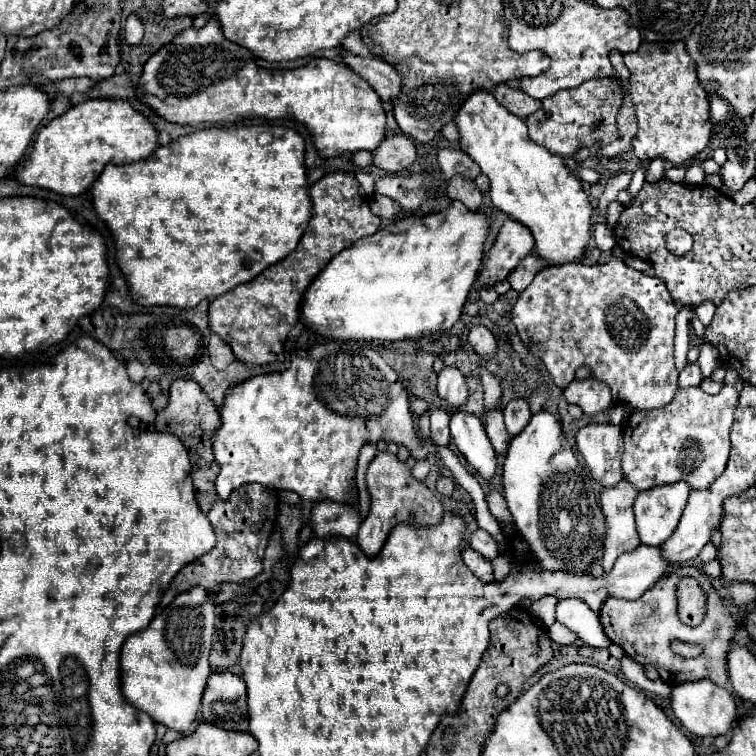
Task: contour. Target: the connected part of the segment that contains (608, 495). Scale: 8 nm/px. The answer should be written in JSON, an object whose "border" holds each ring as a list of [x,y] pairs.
{"border":[[[621,479],[615,489],[603,489],[601,511],[607,521],[605,541],[603,541],[603,571],[608,573],[620,554],[637,549],[639,537],[633,521],[633,501],[639,491]]]}

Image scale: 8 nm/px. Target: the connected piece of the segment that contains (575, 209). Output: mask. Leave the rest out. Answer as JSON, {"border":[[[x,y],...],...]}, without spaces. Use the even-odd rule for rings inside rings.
{"border":[[[489,91],[471,93],[459,109],[455,123],[461,133],[461,149],[491,181],[491,199],[495,207],[533,233],[535,255],[547,265],[581,263],[591,237],[593,207],[579,179],[565,167],[563,157],[533,143],[525,121],[507,113]]]}

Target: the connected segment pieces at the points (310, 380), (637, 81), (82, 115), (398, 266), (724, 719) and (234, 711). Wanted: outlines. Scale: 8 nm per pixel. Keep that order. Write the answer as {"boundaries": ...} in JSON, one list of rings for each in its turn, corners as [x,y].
{"boundaries":[[[[329,341],[329,343],[323,343],[323,345],[313,345],[311,347],[311,359],[307,363],[307,367],[299,367],[299,357],[295,357],[291,361],[291,367],[283,373],[265,373],[265,375],[257,375],[257,377],[251,377],[247,379],[245,383],[237,385],[227,397],[225,397],[225,403],[223,403],[223,409],[221,409],[221,429],[215,433],[215,443],[213,443],[213,453],[215,453],[215,459],[219,463],[219,475],[217,475],[217,481],[215,481],[215,487],[217,487],[217,493],[221,499],[229,499],[231,491],[241,487],[243,483],[259,483],[263,487],[269,487],[269,489],[285,489],[285,491],[295,491],[301,499],[307,499],[307,501],[337,501],[337,503],[347,503],[351,497],[353,497],[353,487],[355,487],[355,469],[357,469],[357,457],[359,457],[359,451],[365,443],[377,443],[377,441],[393,441],[395,445],[403,445],[407,447],[409,455],[413,459],[427,459],[429,451],[425,447],[425,441],[423,437],[419,437],[419,429],[413,421],[413,413],[409,411],[409,395],[403,387],[403,383],[399,381],[399,375],[385,363],[385,359],[381,357],[379,351],[371,349],[371,347],[365,347],[365,345],[359,345],[355,341]]],[[[643,43],[635,53],[625,53],[625,65],[631,71],[631,95],[637,105],[639,131],[633,137],[633,153],[641,161],[661,157],[673,165],[681,165],[697,157],[713,137],[709,97],[697,81],[695,63],[685,51],[685,45],[673,43],[661,47]]],[[[87,99],[45,125],[29,157],[15,165],[13,177],[21,185],[47,189],[59,195],[81,195],[109,163],[147,159],[157,149],[155,127],[123,99]]],[[[453,201],[447,209],[425,217],[399,217],[395,223],[379,229],[371,237],[359,239],[329,261],[305,293],[301,319],[319,335],[357,341],[419,339],[437,331],[447,331],[463,313],[463,305],[483,259],[487,231],[489,223],[485,213],[471,211],[461,201]]],[[[707,679],[675,685],[671,691],[671,709],[673,709],[675,717],[681,721],[681,725],[689,733],[699,735],[699,737],[727,735],[731,729],[731,723],[735,721],[735,715],[737,715],[737,705],[735,705],[733,695],[727,689],[721,689]]],[[[213,673],[207,681],[203,703],[203,719],[221,729],[249,731],[247,715],[247,687],[245,681],[235,673]]]]}

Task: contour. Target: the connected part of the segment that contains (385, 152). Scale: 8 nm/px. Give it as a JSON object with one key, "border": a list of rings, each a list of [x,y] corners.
{"border":[[[403,133],[385,137],[379,147],[373,151],[373,165],[385,169],[387,173],[399,173],[415,161],[415,147],[409,137]]]}

